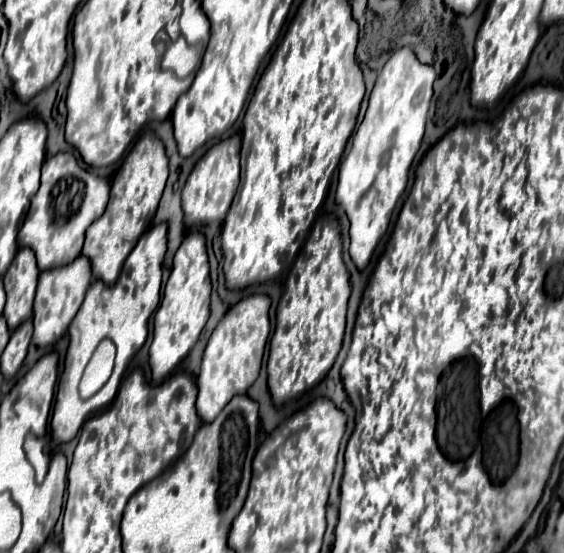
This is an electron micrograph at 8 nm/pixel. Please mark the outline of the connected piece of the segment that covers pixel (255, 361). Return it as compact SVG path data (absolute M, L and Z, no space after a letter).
M262 294L248 296L236 308L232 308L212 332L208 346L204 350L200 374L196 378L198 384L196 408L204 424L212 422L222 412L222 406L226 406L226 402L234 398L234 394L246 394L246 390L256 382L270 334L268 310L270 310L268 296Z

